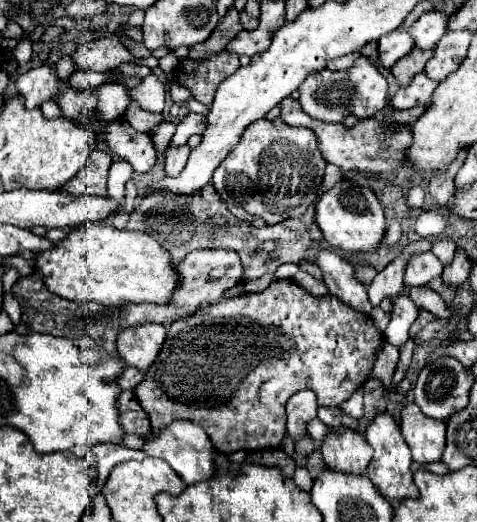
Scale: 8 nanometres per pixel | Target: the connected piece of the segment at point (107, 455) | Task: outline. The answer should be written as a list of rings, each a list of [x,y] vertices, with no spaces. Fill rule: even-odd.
[[[96,444],[92,448],[92,454],[96,456],[96,488],[100,490],[104,486],[104,482],[108,480],[112,468],[128,458],[140,458],[142,452],[140,450],[126,450],[124,446],[116,446],[116,444]],[[138,454],[138,456],[136,456]]]

